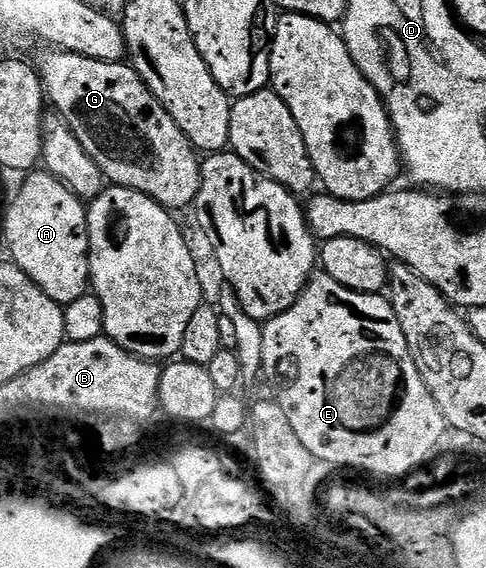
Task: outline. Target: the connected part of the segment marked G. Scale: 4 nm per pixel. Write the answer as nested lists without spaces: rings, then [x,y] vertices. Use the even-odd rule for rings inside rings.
[[[49,51],[49,78],[45,82],[45,96],[55,103],[63,116],[75,123],[75,136],[83,143],[82,151],[92,156],[94,167],[103,173],[112,185],[132,188],[153,198],[164,208],[190,209],[201,190],[203,165],[200,153],[191,145],[191,139],[173,122],[165,106],[140,78],[130,63],[101,62],[97,58],[85,58],[76,52]]]

